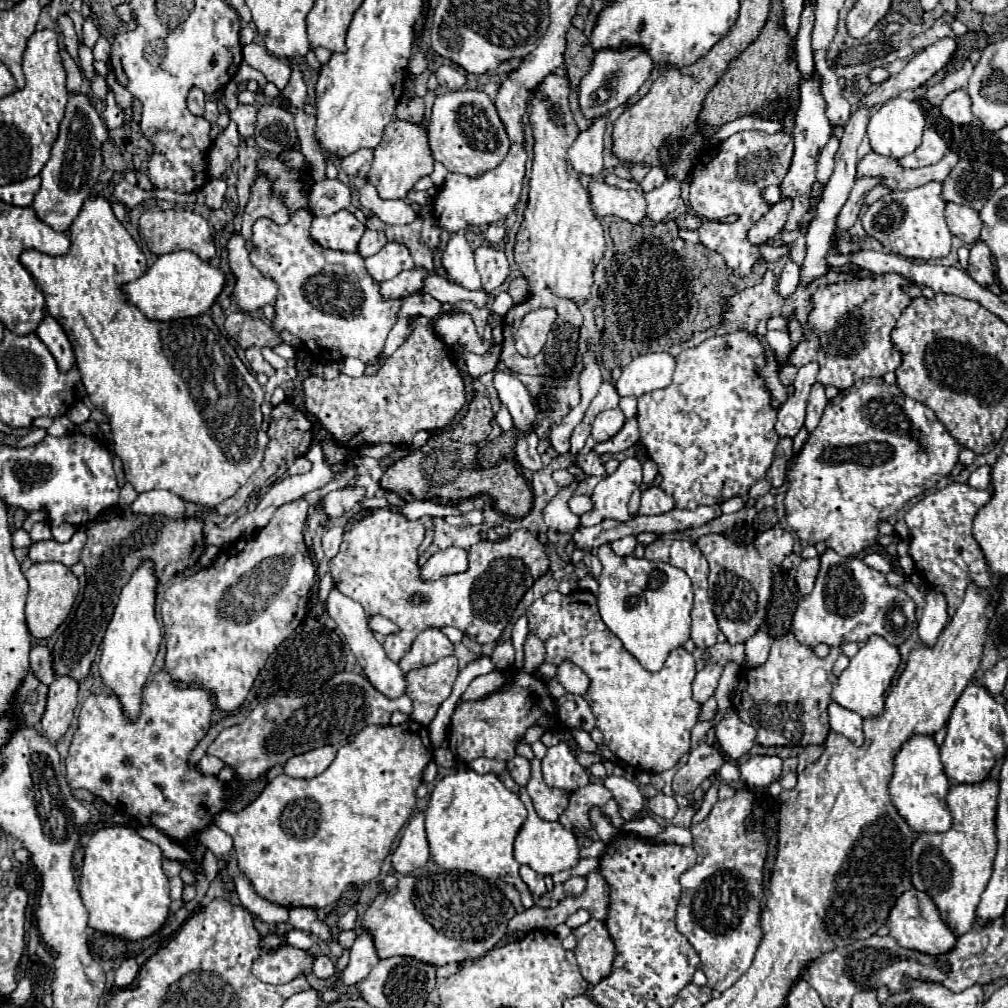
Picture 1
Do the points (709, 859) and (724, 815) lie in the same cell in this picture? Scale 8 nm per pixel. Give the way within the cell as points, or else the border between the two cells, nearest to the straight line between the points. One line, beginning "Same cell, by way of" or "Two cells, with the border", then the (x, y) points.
Same cell, by way of (719, 838)

